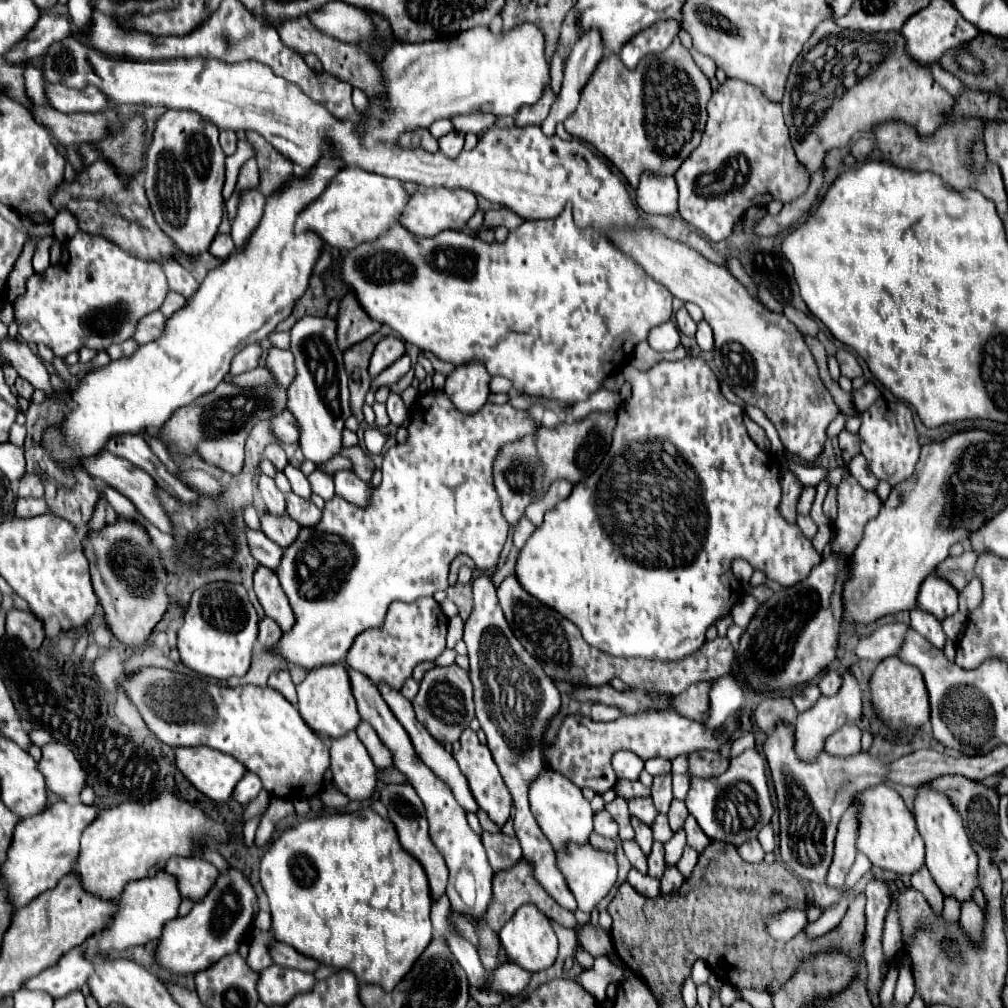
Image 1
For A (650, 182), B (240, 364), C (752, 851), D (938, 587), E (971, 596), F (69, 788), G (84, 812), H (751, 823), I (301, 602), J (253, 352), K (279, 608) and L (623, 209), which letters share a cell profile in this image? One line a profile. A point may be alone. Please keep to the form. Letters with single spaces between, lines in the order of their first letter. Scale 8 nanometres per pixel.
A
B J
C
D
E
F
G
H
I
K
L

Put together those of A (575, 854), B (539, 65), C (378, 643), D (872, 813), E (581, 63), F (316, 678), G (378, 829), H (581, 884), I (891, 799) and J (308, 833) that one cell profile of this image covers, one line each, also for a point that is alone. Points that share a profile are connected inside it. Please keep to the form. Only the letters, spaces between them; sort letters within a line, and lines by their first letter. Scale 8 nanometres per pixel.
A H
B
C
D I
E
F
G J

